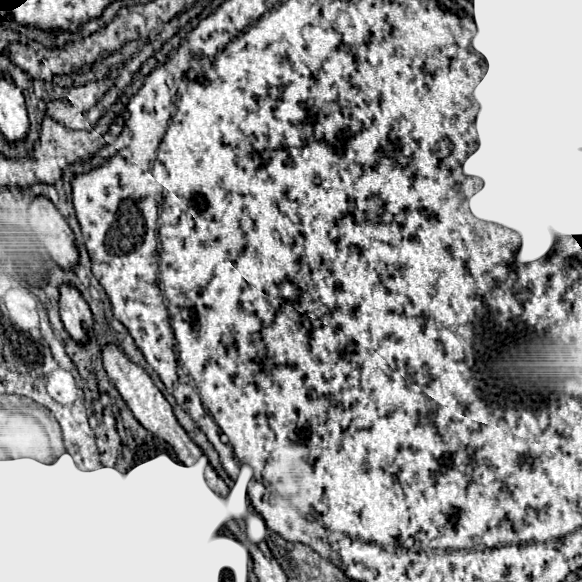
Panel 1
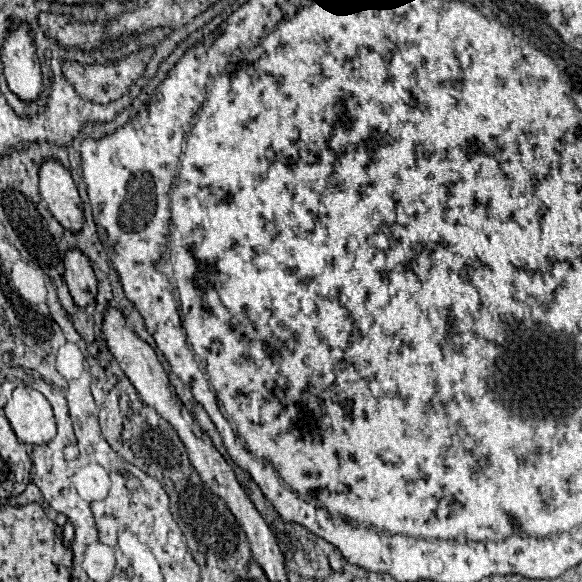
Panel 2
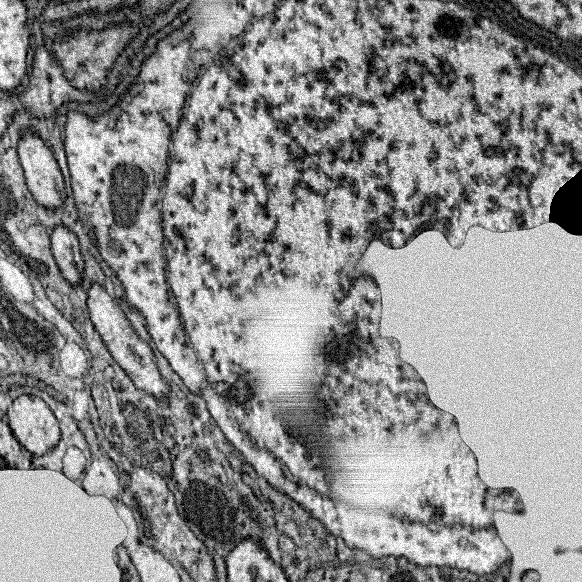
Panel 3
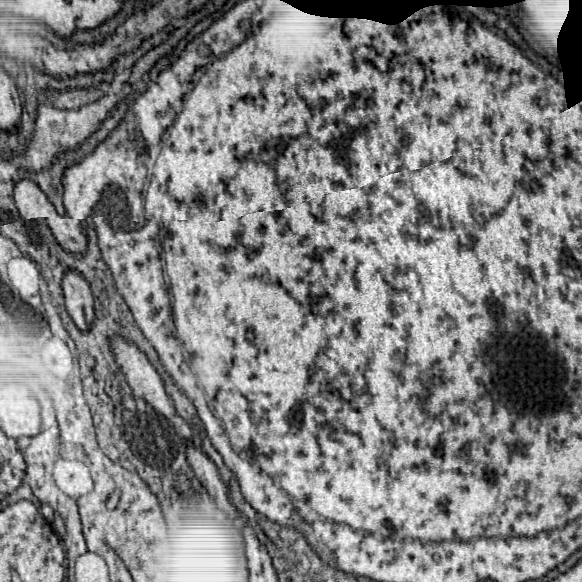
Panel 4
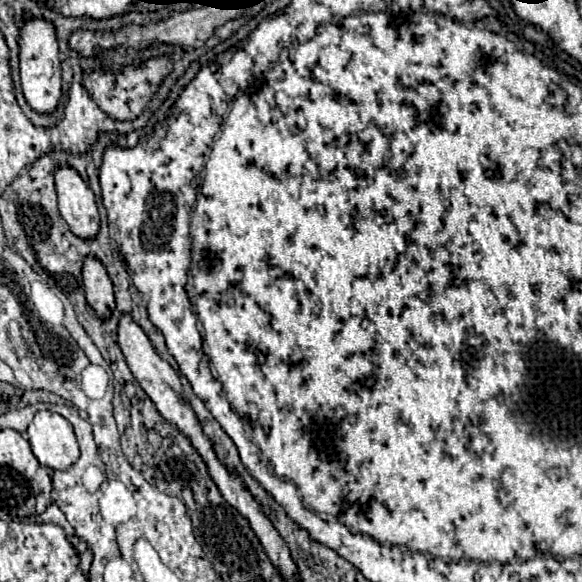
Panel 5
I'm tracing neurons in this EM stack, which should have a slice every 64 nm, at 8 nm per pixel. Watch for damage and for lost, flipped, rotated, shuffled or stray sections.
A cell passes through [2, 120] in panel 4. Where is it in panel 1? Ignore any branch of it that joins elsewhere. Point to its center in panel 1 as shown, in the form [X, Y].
[8, 104]

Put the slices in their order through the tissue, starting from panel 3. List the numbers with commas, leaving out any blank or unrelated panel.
3, 5, 2, 1, 4

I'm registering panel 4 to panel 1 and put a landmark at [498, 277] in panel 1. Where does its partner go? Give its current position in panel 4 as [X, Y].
[515, 282]

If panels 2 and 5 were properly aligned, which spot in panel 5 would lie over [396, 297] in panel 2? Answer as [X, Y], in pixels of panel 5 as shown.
[418, 320]

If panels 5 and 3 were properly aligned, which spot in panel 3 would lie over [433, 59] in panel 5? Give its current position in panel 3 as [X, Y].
[398, 28]

